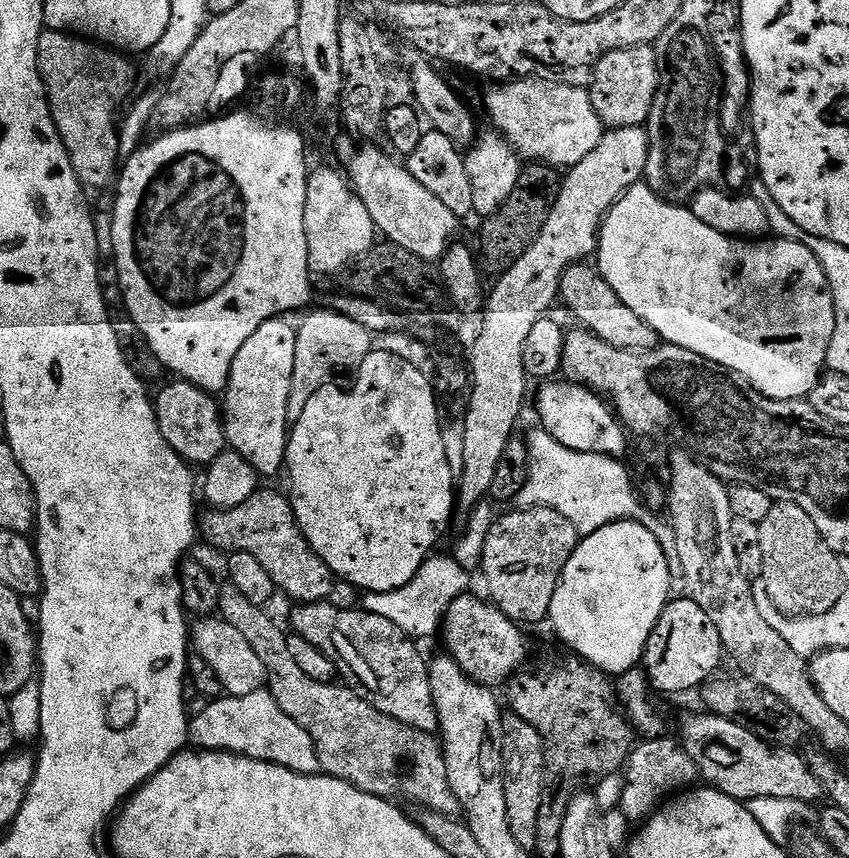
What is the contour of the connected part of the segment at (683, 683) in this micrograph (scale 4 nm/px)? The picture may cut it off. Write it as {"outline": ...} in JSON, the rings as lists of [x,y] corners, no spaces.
{"outline":[[[691,598],[685,600],[669,599],[662,610],[658,622],[648,639],[644,651],[642,667],[648,674],[657,693],[688,692],[691,688],[699,689],[717,675],[716,667],[720,659],[725,659],[724,643],[718,634],[718,626],[710,622],[710,614],[698,606]]]}

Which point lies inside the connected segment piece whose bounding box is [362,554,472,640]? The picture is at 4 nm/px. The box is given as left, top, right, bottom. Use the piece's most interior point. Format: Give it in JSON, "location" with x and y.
{"location":[418,609]}

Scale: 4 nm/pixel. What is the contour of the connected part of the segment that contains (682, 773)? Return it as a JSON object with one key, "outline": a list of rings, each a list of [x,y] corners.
{"outline":[[[665,738],[637,743],[623,769],[622,779],[624,789],[620,798],[619,811],[625,812],[629,821],[644,822],[661,807],[662,802],[667,801],[673,794],[695,785],[698,773],[696,763],[690,758],[690,754],[679,739]]]}

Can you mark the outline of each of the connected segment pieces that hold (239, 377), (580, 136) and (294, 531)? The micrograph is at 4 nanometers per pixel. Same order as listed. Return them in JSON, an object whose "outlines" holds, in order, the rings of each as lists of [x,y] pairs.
{"outlines":[[[[284,318],[267,320],[246,338],[238,358],[234,358],[228,375],[228,386],[222,393],[222,408],[226,413],[224,420],[224,439],[227,447],[237,452],[250,466],[254,466],[257,476],[267,478],[285,471],[288,459],[288,438],[290,421],[288,403],[290,402],[290,378],[294,378],[294,346],[296,345],[296,328],[288,325]]],[[[513,78],[497,83],[484,96],[484,108],[492,119],[491,127],[499,132],[525,161],[541,160],[567,170],[582,162],[605,134],[589,89],[575,88],[549,80]]],[[[257,490],[242,506],[223,510],[208,510],[198,520],[202,540],[221,548],[224,554],[245,552],[254,554],[262,567],[274,578],[277,589],[300,604],[318,604],[327,601],[334,583],[332,572],[318,558],[316,551],[306,542],[296,521],[292,501],[280,492]]]]}

